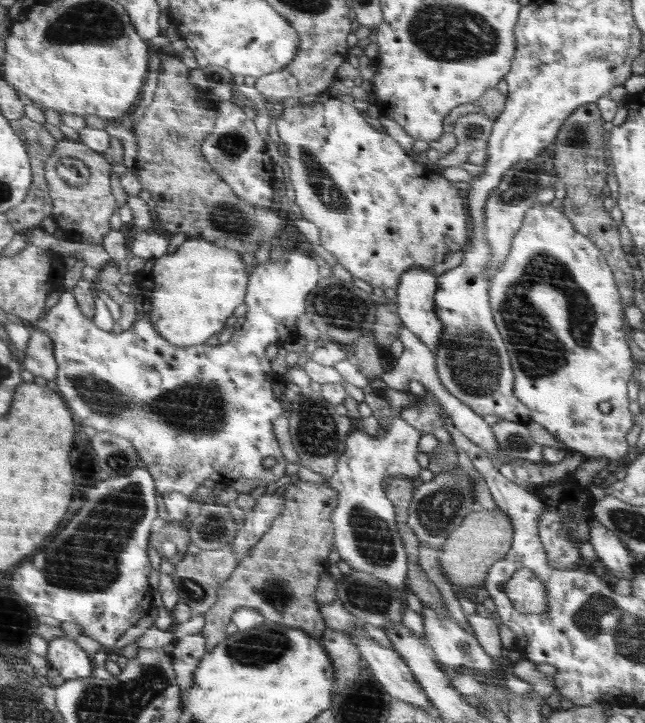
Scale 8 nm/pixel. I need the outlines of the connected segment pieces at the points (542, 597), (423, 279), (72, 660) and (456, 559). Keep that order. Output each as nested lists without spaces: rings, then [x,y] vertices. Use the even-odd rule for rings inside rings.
[[[529,568],[518,569],[504,589],[513,606],[528,618],[548,610],[547,590]]]
[[[424,267],[408,270],[402,275],[397,286],[395,303],[397,313],[405,327],[408,327],[426,346],[435,350],[442,344],[444,326],[436,313],[436,294],[440,288],[439,278],[431,270]]]
[[[62,637],[50,644],[48,660],[68,681],[77,678],[90,678],[96,666],[89,651],[76,639]]]
[[[500,508],[496,510],[478,510],[464,518],[457,529],[453,529],[441,549],[441,569],[448,575],[454,588],[469,590],[472,586],[482,586],[488,578],[489,570],[496,562],[502,560],[513,541],[513,526],[509,515]]]

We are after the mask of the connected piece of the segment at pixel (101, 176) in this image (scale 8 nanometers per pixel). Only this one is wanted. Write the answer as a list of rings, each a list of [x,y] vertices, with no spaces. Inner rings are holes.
[[[64,138],[59,142],[47,164],[47,179],[55,202],[53,218],[66,234],[66,238],[71,241],[84,241],[86,244],[103,244],[105,236],[113,229],[113,216],[118,214],[120,207],[116,196],[112,195],[112,174],[114,168],[104,153],[90,148],[84,141]],[[63,158],[82,161],[90,169],[92,176],[88,183],[72,188],[64,182],[56,173]]]

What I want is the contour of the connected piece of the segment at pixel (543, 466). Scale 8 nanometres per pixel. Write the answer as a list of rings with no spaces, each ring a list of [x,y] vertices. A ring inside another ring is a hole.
[[[567,451],[564,459],[558,463],[533,463],[530,460],[518,459],[510,464],[501,465],[498,469],[507,479],[510,479],[510,482],[526,488],[529,484],[558,482],[561,478],[572,476],[583,461],[582,454]]]

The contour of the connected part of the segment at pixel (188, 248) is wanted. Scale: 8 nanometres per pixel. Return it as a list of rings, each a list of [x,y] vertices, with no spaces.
[[[187,238],[174,253],[147,260],[136,275],[136,282],[140,294],[151,304],[148,317],[160,331],[161,337],[168,339],[174,346],[201,345],[206,343],[210,336],[218,335],[220,330],[224,330],[226,318],[230,318],[232,312],[240,304],[244,304],[244,292],[248,292],[246,284],[249,284],[239,251],[219,247],[202,238]]]

